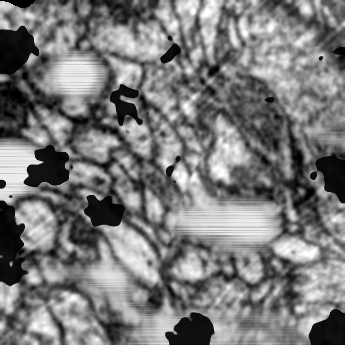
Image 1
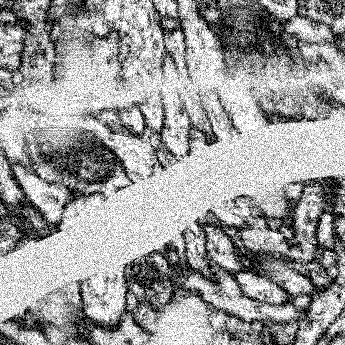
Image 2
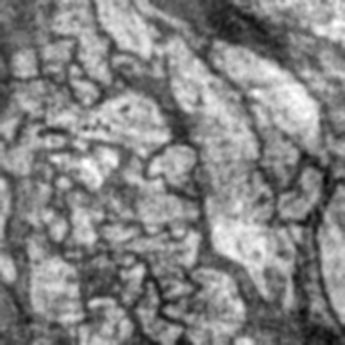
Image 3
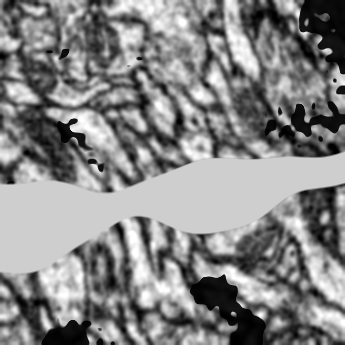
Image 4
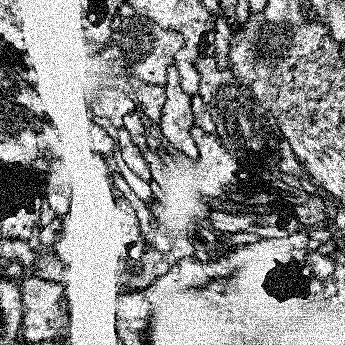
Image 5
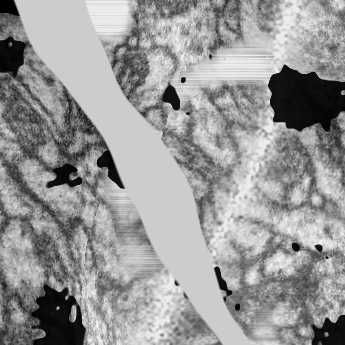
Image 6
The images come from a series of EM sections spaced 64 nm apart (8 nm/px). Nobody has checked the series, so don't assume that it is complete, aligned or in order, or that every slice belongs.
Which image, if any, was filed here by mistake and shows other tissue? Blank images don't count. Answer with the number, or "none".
3

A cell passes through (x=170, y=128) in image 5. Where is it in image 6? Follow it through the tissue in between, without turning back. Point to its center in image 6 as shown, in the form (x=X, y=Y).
(x=211, y=137)

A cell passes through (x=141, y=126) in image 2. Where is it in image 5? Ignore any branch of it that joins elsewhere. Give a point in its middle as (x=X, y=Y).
(x=133, y=123)

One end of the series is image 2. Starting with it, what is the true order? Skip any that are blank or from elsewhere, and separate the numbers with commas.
2, 4, 6, 1, 5

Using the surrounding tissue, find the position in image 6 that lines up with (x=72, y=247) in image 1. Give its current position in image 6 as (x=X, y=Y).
(x=48, y=275)

